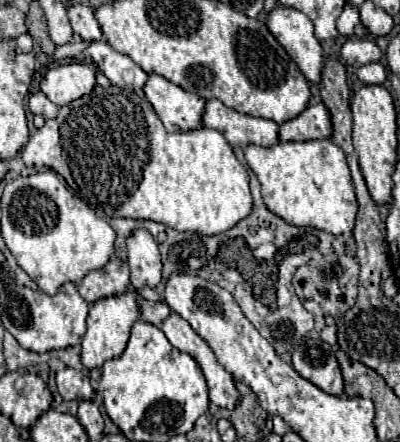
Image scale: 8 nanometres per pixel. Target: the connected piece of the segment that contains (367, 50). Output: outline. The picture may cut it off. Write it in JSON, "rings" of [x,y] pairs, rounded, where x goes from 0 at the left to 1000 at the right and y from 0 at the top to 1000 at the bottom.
{"rings":[[[873,86],[853,104],[853,127],[878,149],[908,149],[918,140],[943,140],[953,122],[948,122],[948,104],[938,95],[908,90],[908,86]]]}

